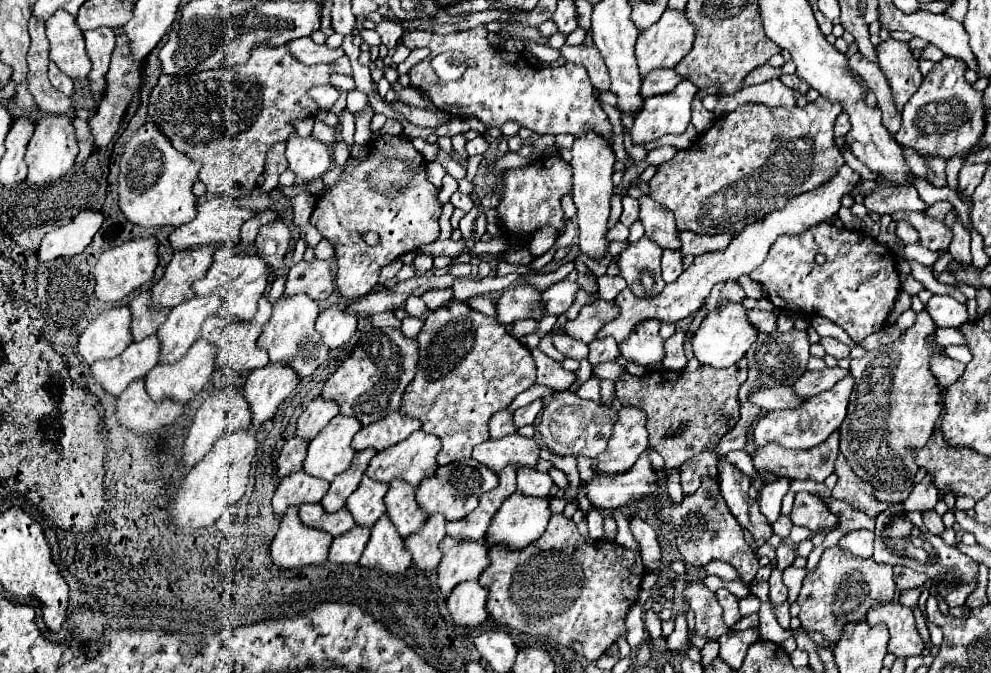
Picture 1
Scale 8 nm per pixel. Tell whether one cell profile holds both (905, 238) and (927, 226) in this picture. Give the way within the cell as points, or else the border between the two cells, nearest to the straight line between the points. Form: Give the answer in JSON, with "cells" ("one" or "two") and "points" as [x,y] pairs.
{"cells":"two","points":[[897,222],[906,221],[907,223],[913,225],[913,227],[915,227],[915,229],[919,231],[920,243]]}

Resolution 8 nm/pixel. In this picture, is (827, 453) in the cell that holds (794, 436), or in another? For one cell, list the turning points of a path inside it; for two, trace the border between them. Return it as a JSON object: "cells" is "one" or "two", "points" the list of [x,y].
{"cells":"two","points":[[755,452],[766,448],[768,444],[781,445],[785,449],[808,451],[809,449],[818,448],[819,445],[822,445],[838,430]]}

